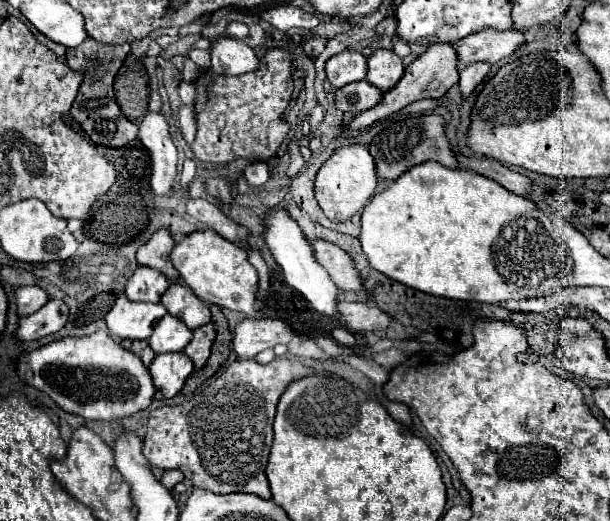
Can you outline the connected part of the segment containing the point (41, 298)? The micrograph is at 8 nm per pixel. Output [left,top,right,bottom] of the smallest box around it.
[16,285,48,317]

